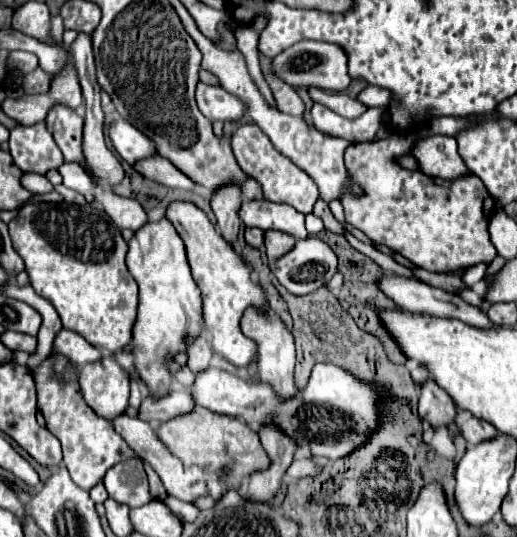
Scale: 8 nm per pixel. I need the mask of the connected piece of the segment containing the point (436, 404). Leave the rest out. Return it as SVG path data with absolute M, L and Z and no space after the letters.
M426 380L420 386L420 418L426 420L430 426L448 426L454 422L454 402L450 396L434 384L434 380Z

